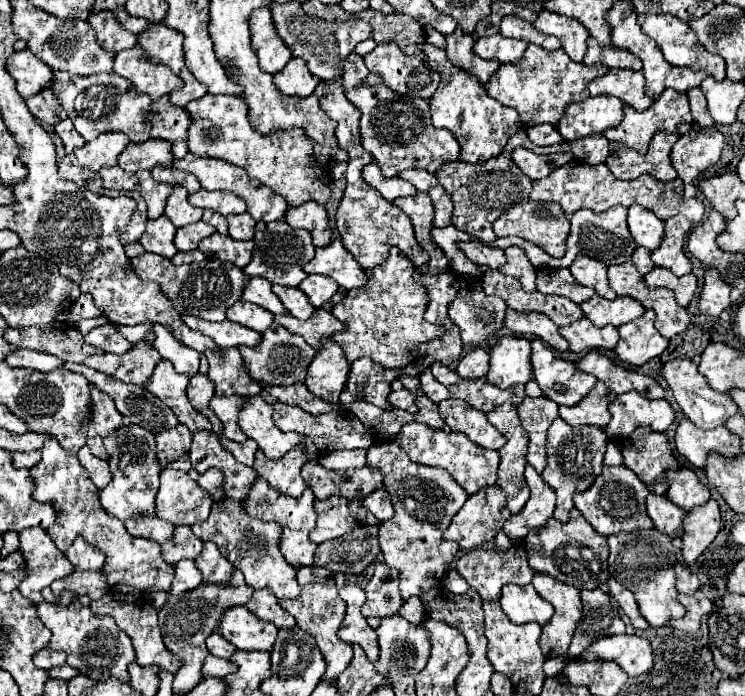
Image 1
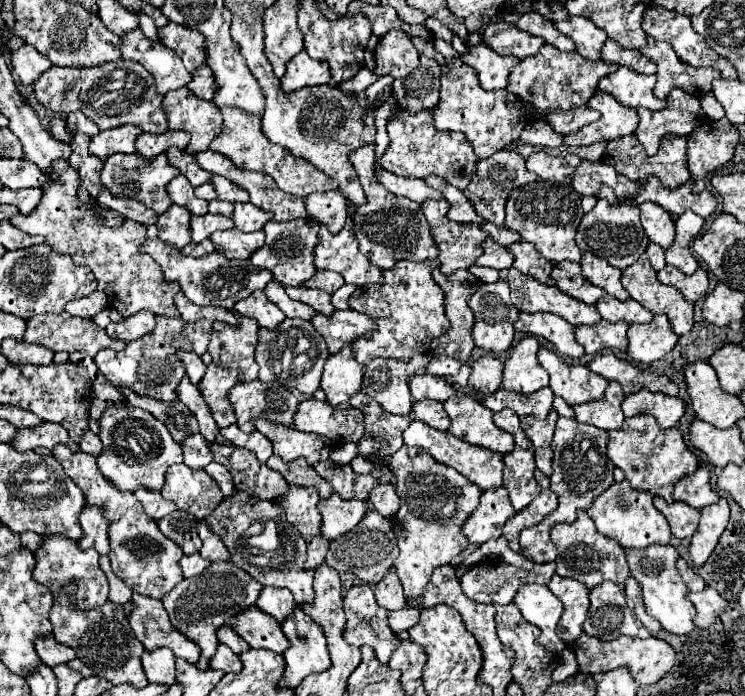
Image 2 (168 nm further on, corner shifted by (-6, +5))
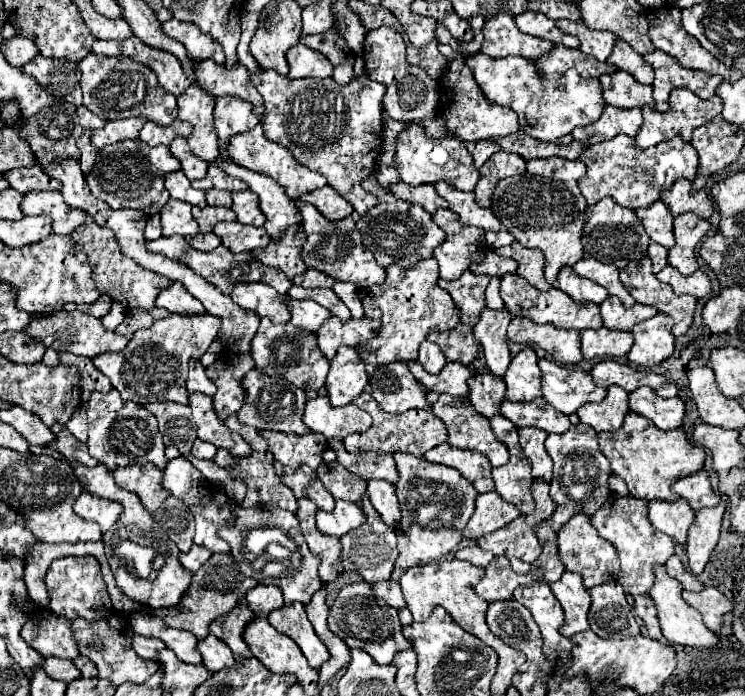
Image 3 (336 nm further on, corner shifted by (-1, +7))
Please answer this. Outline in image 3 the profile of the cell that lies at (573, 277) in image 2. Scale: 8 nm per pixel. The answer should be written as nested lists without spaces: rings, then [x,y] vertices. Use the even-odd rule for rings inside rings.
[[[570,265],[562,267],[560,273],[558,273],[558,281],[556,281],[556,287],[562,289],[568,297],[572,297],[574,301],[578,303],[596,303],[600,305],[606,297],[608,297],[608,291],[602,287],[602,285],[596,285],[584,277],[578,277]]]

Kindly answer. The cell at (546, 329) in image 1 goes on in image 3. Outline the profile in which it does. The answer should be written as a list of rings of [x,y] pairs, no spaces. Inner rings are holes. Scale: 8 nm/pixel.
[[[514,317],[508,325],[508,339],[512,343],[530,343],[548,351],[554,361],[574,365],[582,361],[578,331],[554,329],[552,325],[538,325],[524,317]]]

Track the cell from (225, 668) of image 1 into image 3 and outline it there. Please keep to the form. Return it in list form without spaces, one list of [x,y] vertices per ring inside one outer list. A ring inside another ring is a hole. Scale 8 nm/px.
[[[208,635],[204,641],[200,641],[198,649],[204,657],[206,669],[210,669],[210,671],[220,671],[224,667],[234,667],[234,663],[236,663],[230,647],[214,635]]]

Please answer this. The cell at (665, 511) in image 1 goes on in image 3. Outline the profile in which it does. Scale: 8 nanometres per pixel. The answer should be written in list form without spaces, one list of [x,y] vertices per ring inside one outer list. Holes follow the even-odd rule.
[[[654,499],[648,505],[648,519],[658,531],[670,535],[676,543],[686,543],[686,531],[694,521],[694,509],[684,499],[674,503]]]

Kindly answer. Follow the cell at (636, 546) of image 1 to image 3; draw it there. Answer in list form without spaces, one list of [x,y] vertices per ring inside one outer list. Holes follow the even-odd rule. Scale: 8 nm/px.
[[[654,565],[654,585],[648,591],[648,595],[652,597],[656,609],[658,609],[658,619],[660,619],[660,627],[662,627],[662,635],[678,645],[690,645],[690,647],[714,647],[718,643],[718,637],[702,623],[700,613],[690,607],[684,599],[682,599],[682,585],[680,581],[672,579],[666,573],[664,565]]]

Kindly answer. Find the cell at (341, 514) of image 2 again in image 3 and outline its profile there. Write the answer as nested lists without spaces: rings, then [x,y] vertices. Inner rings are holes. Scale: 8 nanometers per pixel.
[[[336,499],[334,511],[316,513],[316,527],[324,535],[334,535],[334,537],[340,537],[346,531],[360,527],[364,521],[366,521],[366,517],[364,517],[362,509],[356,503],[342,501],[342,499]]]

